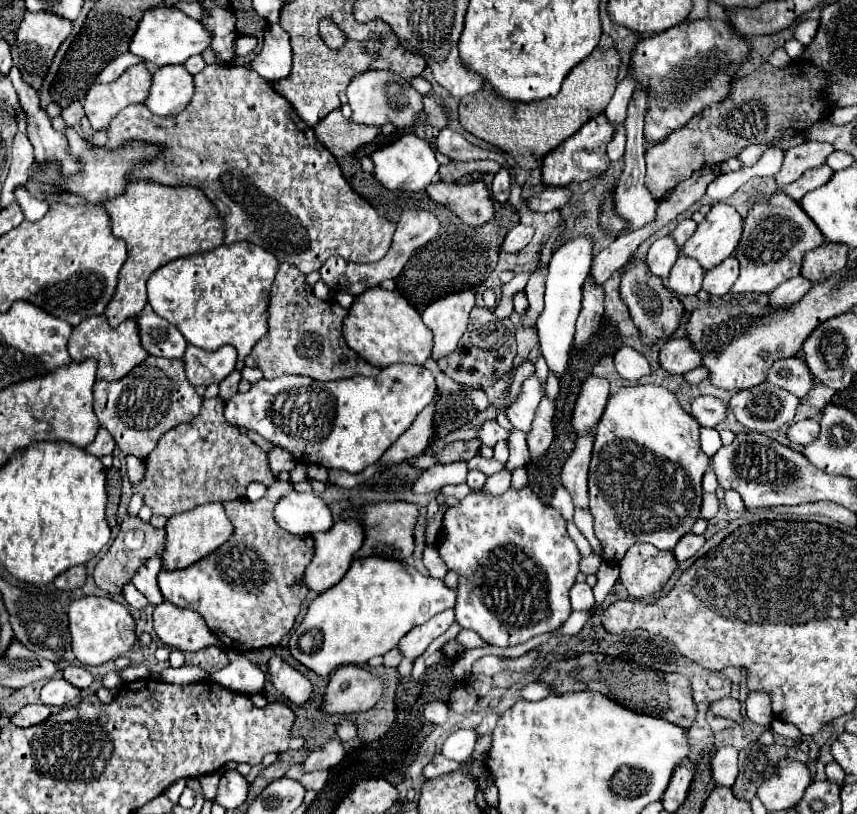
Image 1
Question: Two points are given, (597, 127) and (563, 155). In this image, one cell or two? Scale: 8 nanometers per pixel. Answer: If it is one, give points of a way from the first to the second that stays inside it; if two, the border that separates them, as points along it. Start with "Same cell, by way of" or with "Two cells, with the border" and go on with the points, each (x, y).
Same cell, by way of (584, 141)

